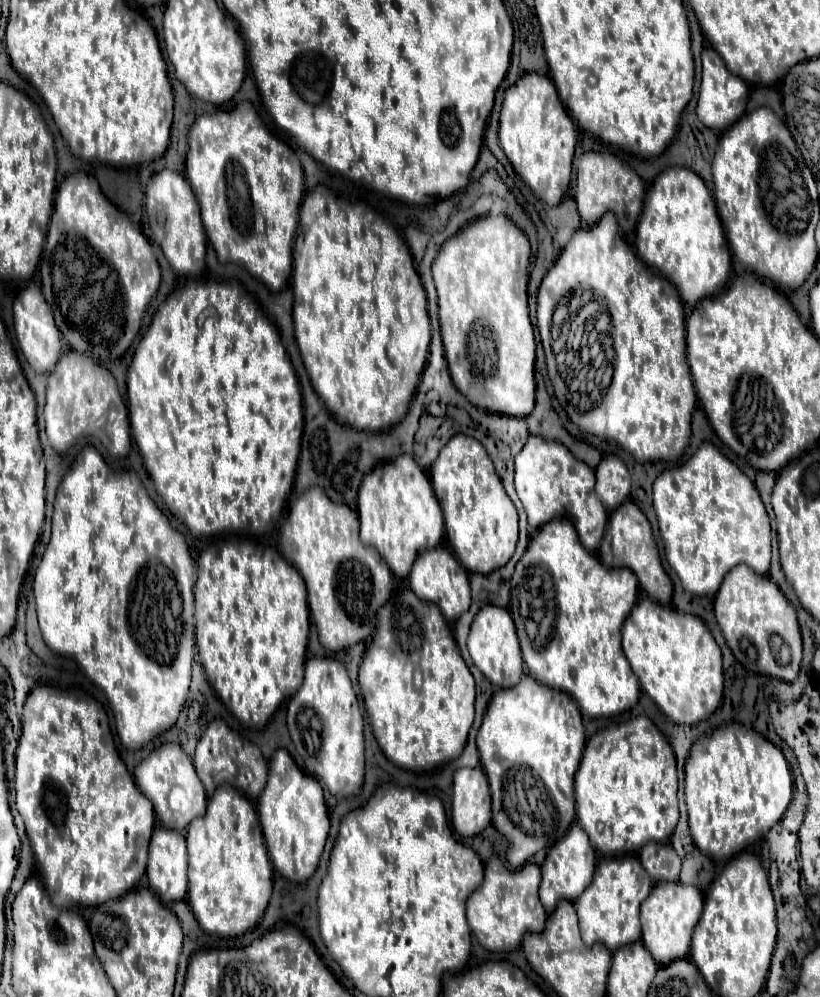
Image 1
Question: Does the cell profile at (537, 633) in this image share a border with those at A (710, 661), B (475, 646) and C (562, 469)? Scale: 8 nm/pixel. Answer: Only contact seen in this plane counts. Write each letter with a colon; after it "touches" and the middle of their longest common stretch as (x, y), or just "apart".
A: touches (623, 649)
B: touches (518, 639)
C: touches (575, 531)

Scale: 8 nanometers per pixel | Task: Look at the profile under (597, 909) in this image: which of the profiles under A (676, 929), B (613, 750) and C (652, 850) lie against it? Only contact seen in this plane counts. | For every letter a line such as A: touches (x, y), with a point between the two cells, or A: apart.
A: touches (639, 911)
B: touches (619, 854)
C: touches (644, 868)

